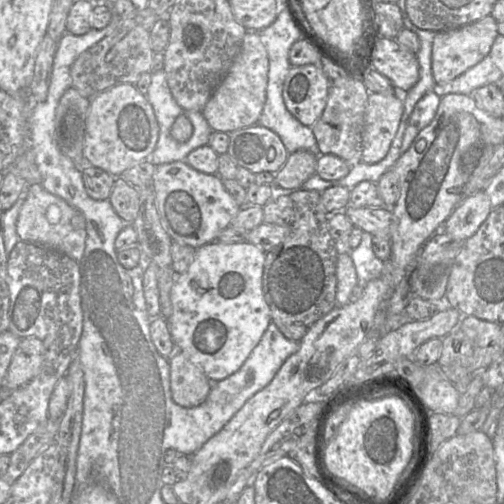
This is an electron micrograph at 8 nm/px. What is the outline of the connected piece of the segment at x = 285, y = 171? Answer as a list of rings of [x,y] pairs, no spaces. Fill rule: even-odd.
[[[298,150],[288,155],[282,168],[275,174],[277,192],[294,191],[316,173],[317,156],[307,150]]]

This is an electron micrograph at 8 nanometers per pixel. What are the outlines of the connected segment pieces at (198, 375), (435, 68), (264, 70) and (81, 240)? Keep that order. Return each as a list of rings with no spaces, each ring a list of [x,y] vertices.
[[[179,350],[169,358],[169,365],[172,400],[185,408],[203,403],[212,387],[204,372]]]
[[[488,15],[460,28],[438,31],[432,45],[432,74],[436,83],[446,83],[483,60],[499,35],[496,20]]]
[[[246,31],[232,65],[201,111],[213,131],[232,132],[257,123],[266,99],[268,70],[268,55],[259,33]]]
[[[33,184],[27,188],[16,230],[21,241],[47,246],[77,262],[84,255],[87,232],[83,214],[62,198],[46,191],[41,184]]]

